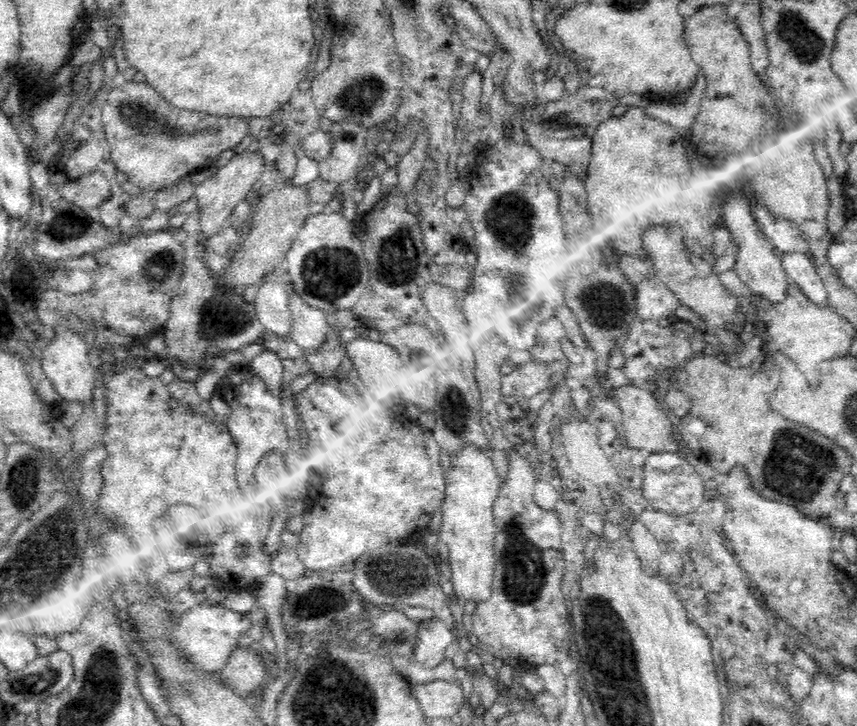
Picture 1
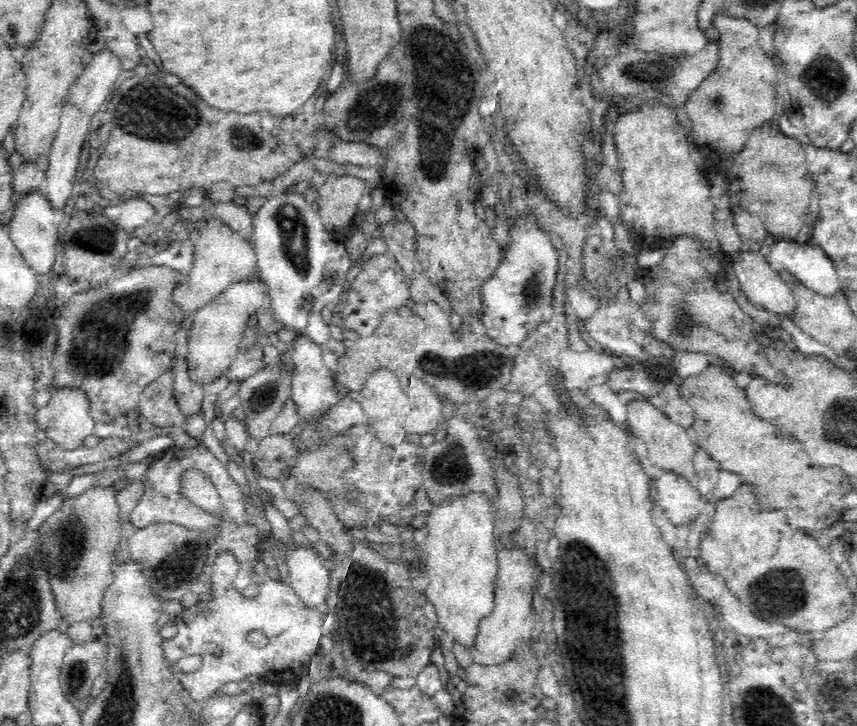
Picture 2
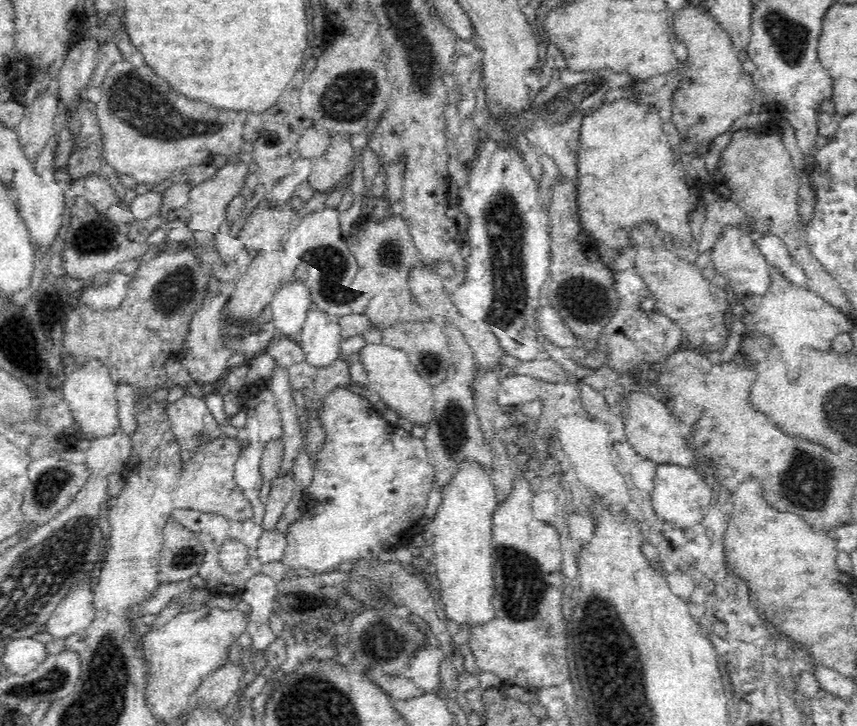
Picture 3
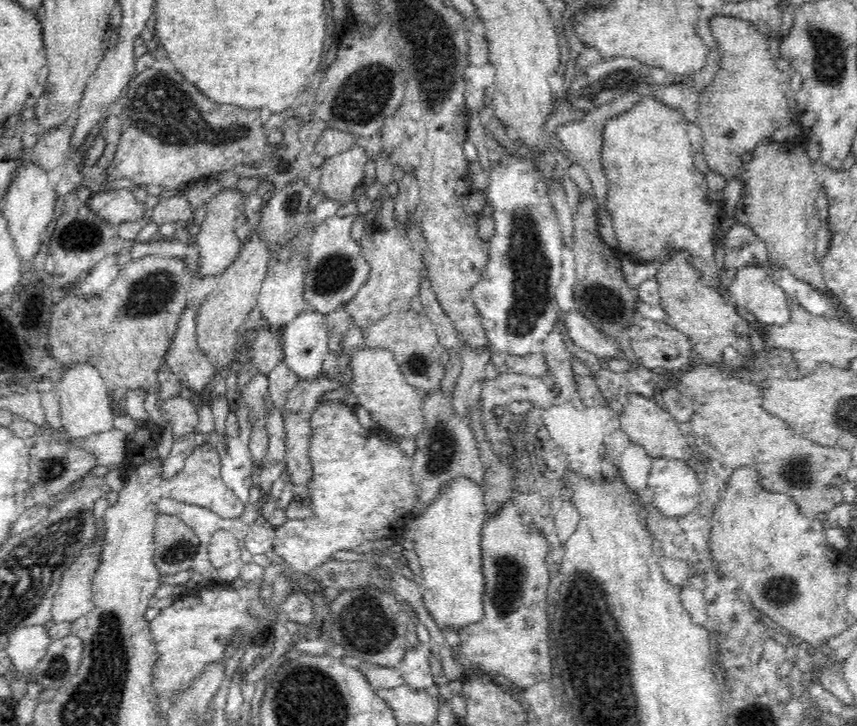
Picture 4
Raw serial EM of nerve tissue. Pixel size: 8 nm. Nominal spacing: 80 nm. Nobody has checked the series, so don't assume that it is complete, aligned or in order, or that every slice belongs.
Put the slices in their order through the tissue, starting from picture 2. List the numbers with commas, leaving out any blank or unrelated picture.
2, 4, 3, 1

